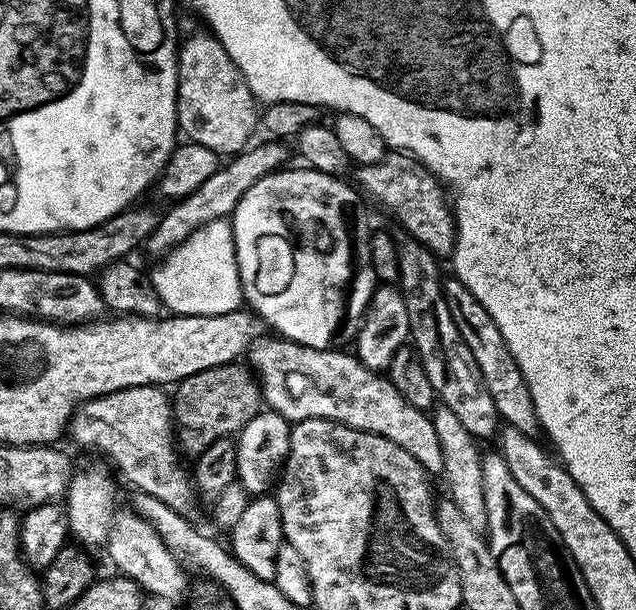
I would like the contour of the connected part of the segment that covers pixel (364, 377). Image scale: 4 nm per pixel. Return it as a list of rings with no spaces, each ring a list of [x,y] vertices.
[[[286,339],[267,340],[251,346],[249,365],[263,390],[263,399],[270,412],[279,413],[289,423],[325,419],[381,435],[409,451],[428,474],[442,474],[441,443],[437,443],[430,416],[410,405],[390,379],[376,370],[365,368],[350,352],[338,353],[335,347],[314,349]]]

